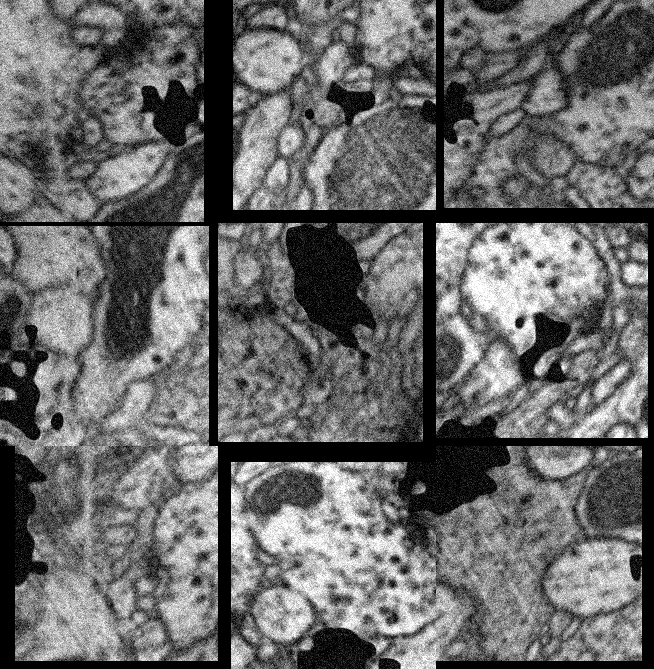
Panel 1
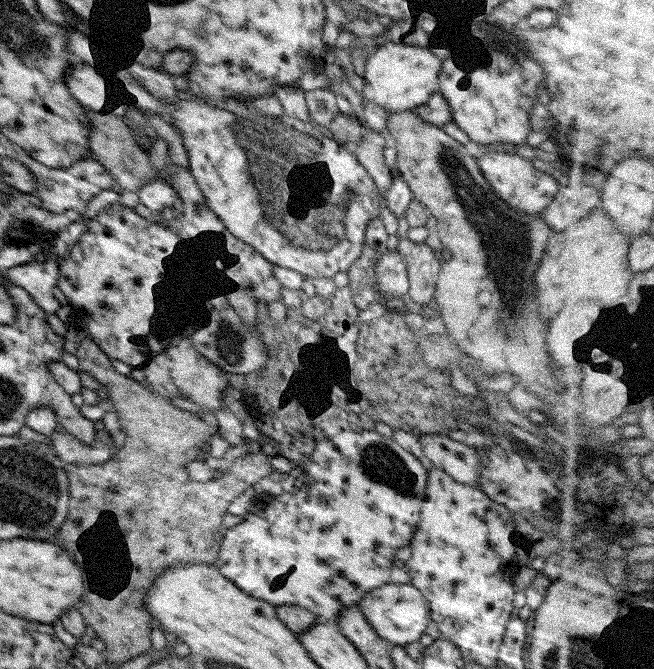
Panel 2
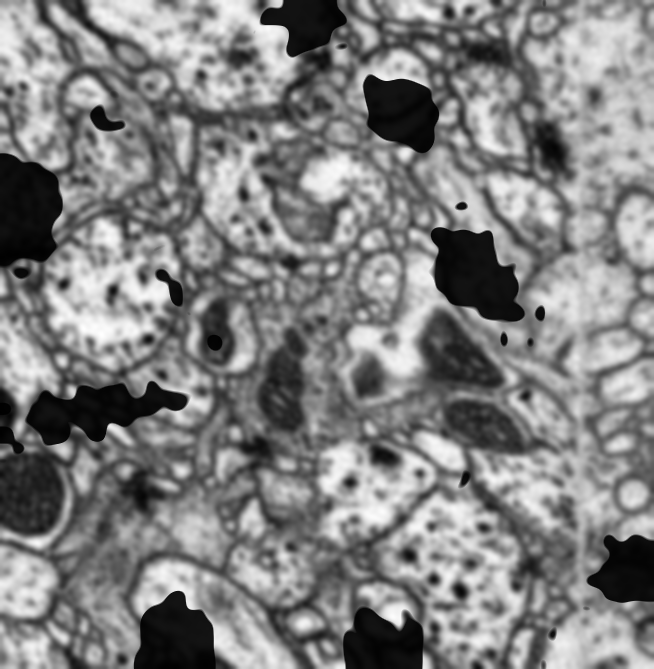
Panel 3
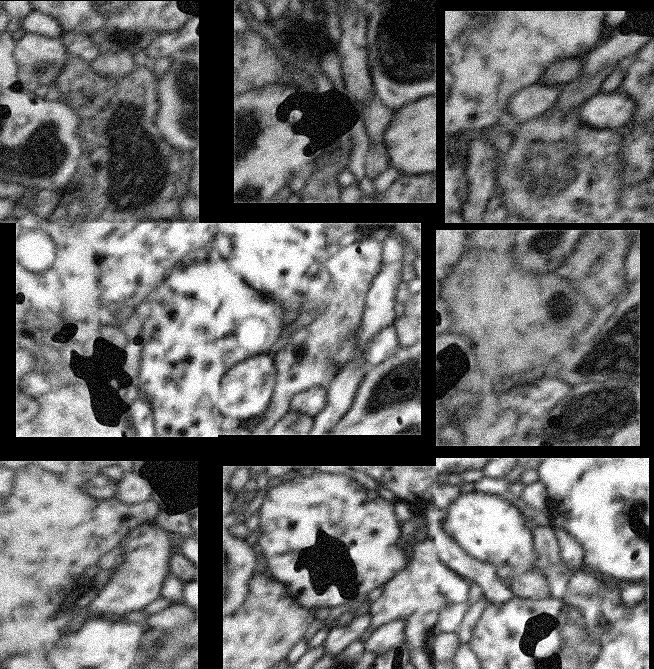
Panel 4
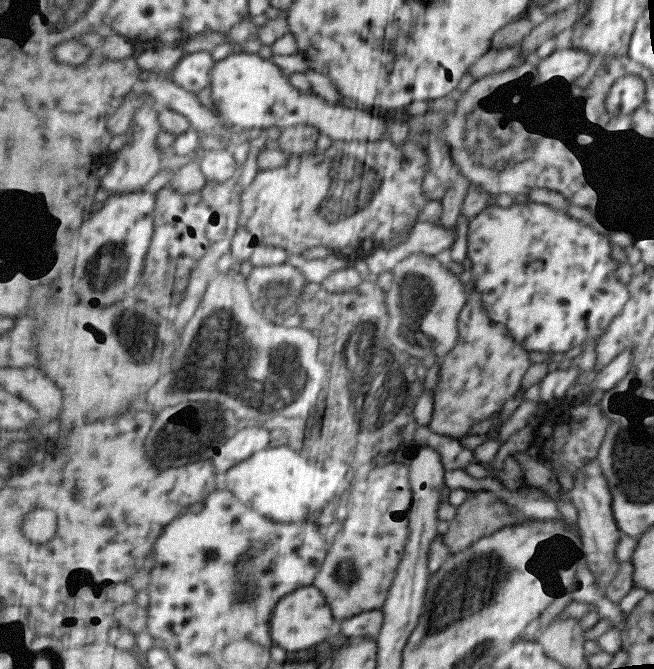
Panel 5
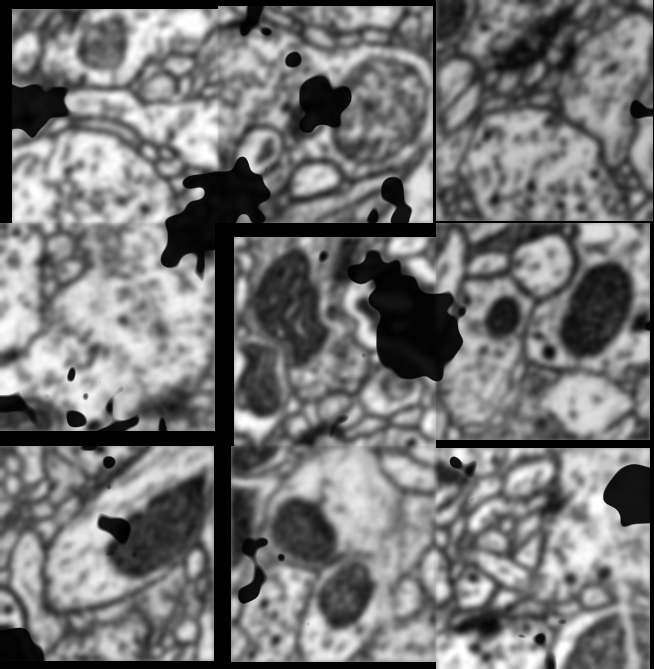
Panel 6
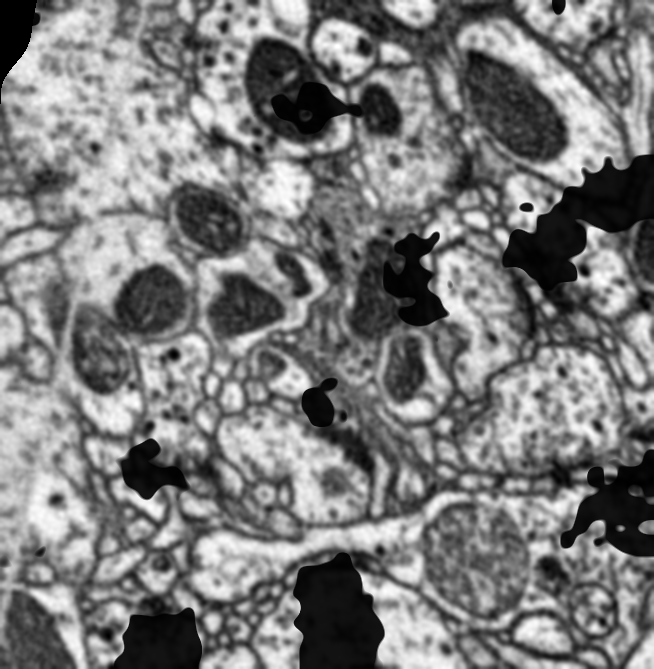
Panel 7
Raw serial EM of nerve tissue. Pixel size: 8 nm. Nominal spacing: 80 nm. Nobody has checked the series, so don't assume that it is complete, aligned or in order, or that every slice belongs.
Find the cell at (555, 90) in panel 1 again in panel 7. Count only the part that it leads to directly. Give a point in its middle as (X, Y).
(542, 633)

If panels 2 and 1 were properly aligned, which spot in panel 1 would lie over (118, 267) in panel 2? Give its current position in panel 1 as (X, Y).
(552, 267)

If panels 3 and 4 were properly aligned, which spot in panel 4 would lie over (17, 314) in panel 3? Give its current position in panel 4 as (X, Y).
(420, 551)

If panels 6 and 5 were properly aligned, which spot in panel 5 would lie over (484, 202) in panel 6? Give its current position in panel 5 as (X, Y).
(608, 261)

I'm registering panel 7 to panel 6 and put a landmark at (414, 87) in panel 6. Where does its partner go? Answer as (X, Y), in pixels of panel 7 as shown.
(441, 535)

